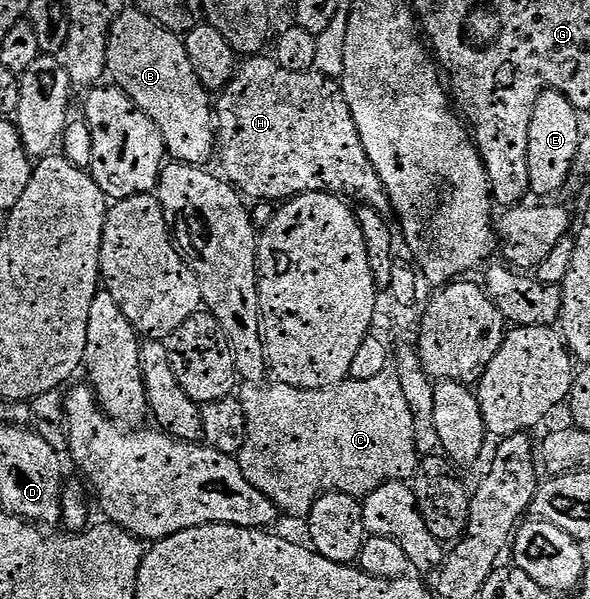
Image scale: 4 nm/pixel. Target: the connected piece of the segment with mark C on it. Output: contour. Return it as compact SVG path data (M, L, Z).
M387 371L375 376L374 379L367 379L365 382L349 379L332 389L299 389L279 383L268 384L260 383L255 387L245 388L248 390L242 393L244 410L248 416L248 434L246 435L246 443L238 454L238 460L242 467L242 475L246 475L246 479L250 479L250 483L254 483L254 487L258 487L258 491L262 491L262 495L270 498L281 514L289 513L292 517L304 519L312 512L314 503L323 493L333 491L349 493L351 497L363 499L388 481L411 482L415 478L416 468L420 466L422 460L422 456L416 449L415 415L412 414L410 403L406 401L403 385L395 372Z

